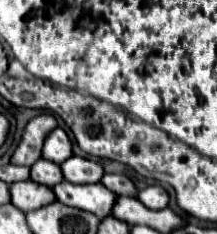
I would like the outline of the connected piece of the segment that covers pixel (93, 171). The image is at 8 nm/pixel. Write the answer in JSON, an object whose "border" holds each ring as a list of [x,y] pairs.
{"border":[[[70,157],[62,165],[64,179],[70,183],[98,183],[104,175],[100,163],[84,159],[84,157]]]}

